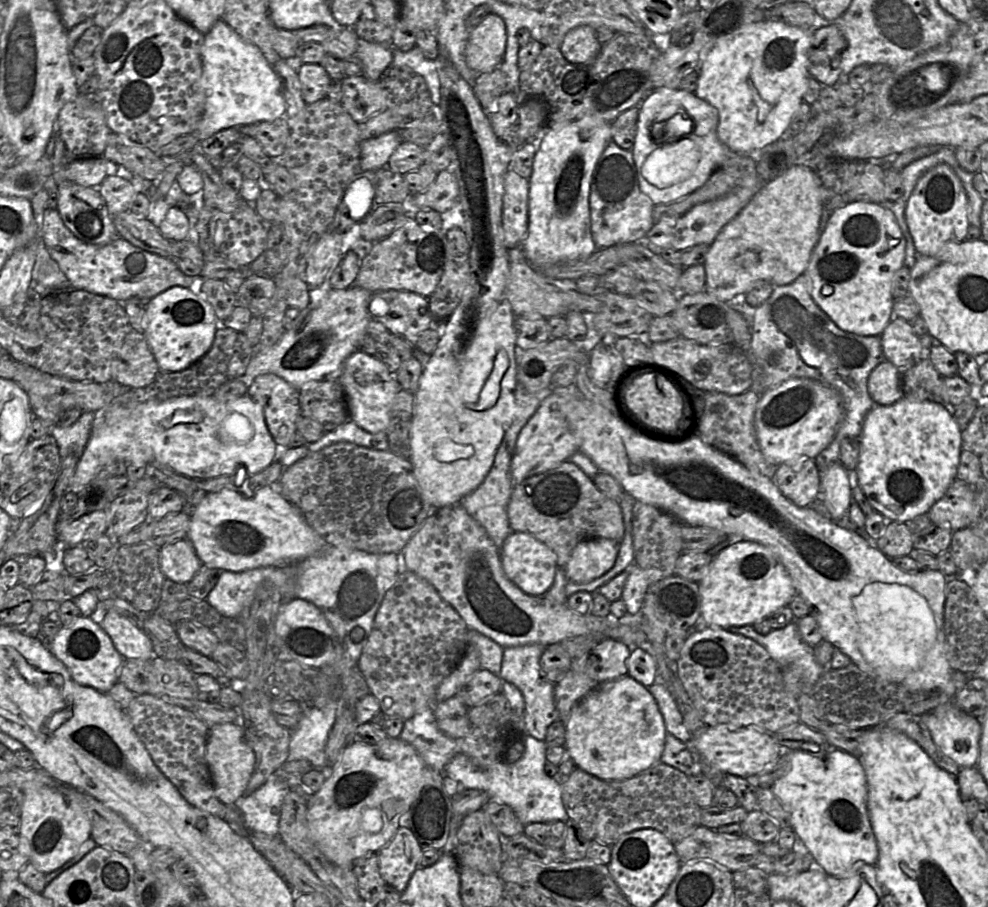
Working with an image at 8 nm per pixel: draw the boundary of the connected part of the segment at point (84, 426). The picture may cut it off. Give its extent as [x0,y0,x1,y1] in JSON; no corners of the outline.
[49,411,95,459]

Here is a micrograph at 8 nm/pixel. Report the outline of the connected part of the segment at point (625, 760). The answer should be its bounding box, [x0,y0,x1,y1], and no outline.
[565,675,668,781]

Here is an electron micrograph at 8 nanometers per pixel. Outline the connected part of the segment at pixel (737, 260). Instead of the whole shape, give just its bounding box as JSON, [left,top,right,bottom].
[704,165,828,302]

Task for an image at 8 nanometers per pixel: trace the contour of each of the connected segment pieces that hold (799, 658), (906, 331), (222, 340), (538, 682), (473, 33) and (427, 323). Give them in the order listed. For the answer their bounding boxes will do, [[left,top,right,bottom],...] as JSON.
[[726,620,827,693],[880,317,930,371],[145,327,253,401],[500,644,559,741],[465,13,506,74],[369,290,434,345]]

